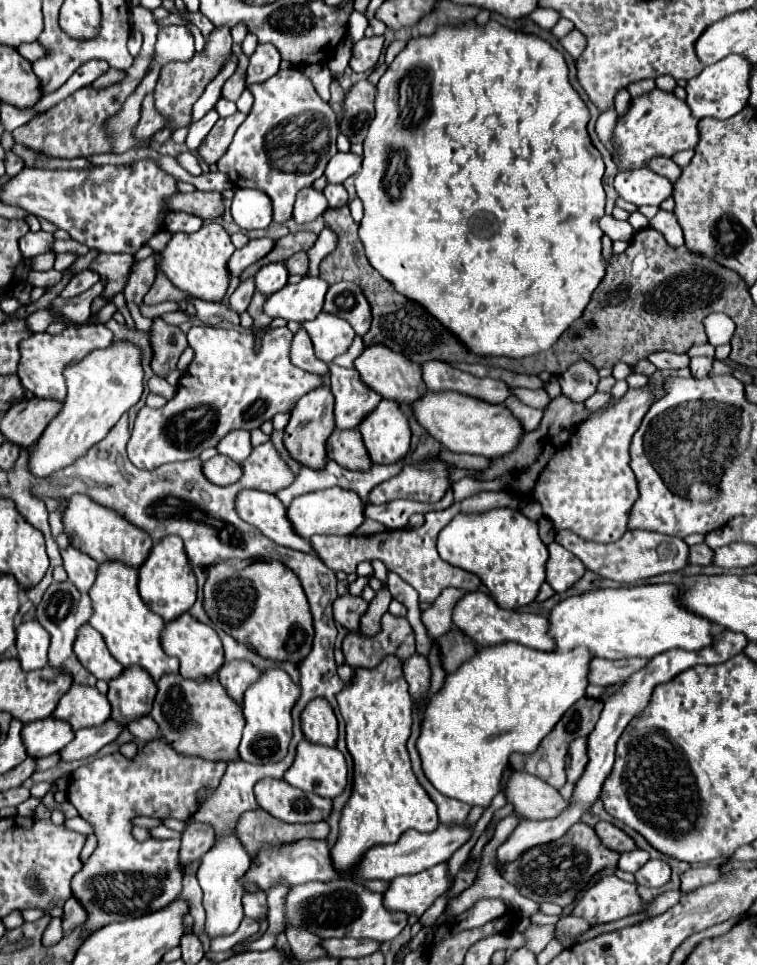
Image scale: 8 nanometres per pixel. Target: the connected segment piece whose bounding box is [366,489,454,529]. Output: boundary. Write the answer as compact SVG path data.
M449 489L444 497L434 503L420 503L417 501L397 499L384 505L366 505L366 517L382 523L386 529L402 529L408 525L412 513L426 513L450 507L454 503L453 491Z

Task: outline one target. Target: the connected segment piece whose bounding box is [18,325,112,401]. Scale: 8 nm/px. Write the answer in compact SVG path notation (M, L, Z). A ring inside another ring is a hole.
M70 325L60 335L48 333L34 333L34 337L22 341L20 345L20 365L18 365L18 379L24 389L32 391L40 399L56 399L64 401L66 385L62 371L76 361L82 361L94 349L104 349L112 345L112 331L106 325Z

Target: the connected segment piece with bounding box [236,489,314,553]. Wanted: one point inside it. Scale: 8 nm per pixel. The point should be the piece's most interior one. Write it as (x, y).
(266, 512)

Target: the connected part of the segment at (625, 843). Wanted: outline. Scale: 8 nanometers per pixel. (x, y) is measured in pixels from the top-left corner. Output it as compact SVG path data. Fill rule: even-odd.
M600 821L596 823L596 835L600 837L600 841L612 849L612 851L618 851L618 853L624 853L624 851L632 851L636 845L634 841L618 827L614 827L612 823L606 823L606 821Z

